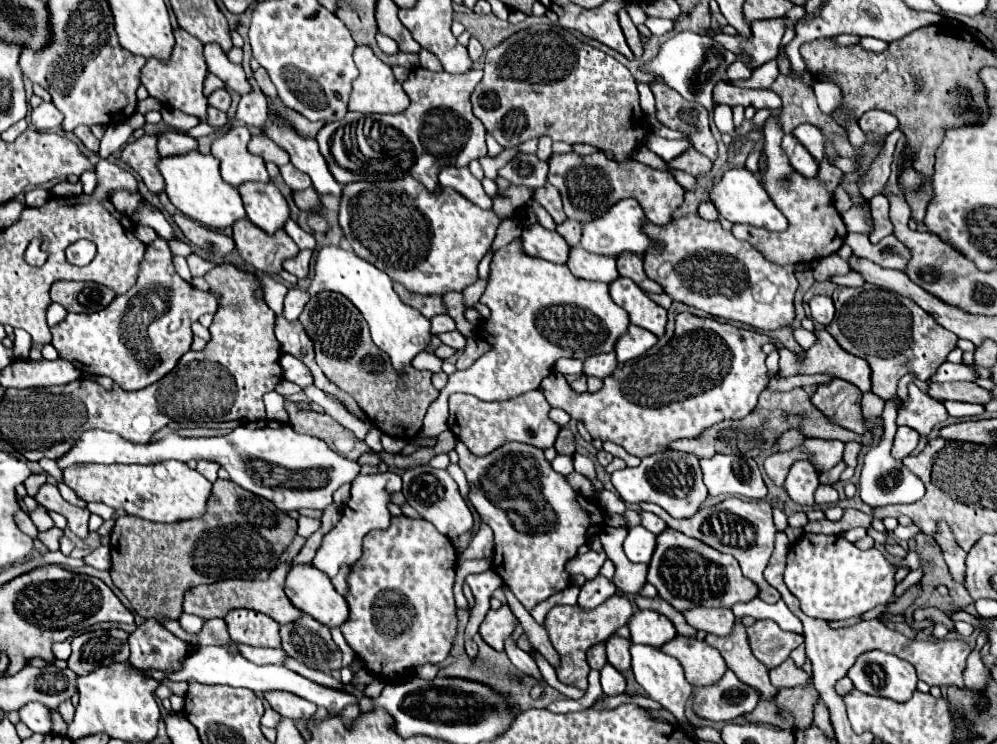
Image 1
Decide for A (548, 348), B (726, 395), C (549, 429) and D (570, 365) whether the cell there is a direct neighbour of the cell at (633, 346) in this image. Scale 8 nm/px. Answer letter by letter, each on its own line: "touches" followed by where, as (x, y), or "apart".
A: touches (620, 337)
B: touches (635, 358)
C: apart
D: apart

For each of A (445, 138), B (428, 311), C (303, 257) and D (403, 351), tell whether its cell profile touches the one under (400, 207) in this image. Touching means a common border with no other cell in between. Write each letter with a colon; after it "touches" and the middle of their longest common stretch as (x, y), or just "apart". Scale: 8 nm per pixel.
A: touches (396, 179)
B: touches (416, 292)
C: apart
D: touches (372, 264)

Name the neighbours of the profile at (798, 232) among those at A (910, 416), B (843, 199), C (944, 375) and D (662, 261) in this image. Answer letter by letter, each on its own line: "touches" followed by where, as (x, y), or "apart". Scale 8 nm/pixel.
A: apart
B: touches (834, 206)
C: apart
D: touches (759, 251)

